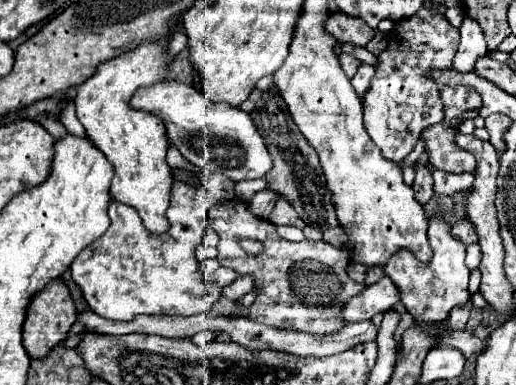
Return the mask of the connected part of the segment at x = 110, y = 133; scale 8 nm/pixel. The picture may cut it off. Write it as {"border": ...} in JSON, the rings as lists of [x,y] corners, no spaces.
{"border":[[[162,42],[138,46],[128,54],[104,62],[98,72],[76,90],[74,98],[76,116],[86,128],[86,136],[114,166],[110,196],[120,204],[132,206],[150,234],[164,234],[170,226],[166,208],[170,204],[174,179],[172,169],[166,163],[169,142],[166,142],[166,130],[160,118],[132,110],[128,102],[136,88],[166,80],[168,64]]]}

